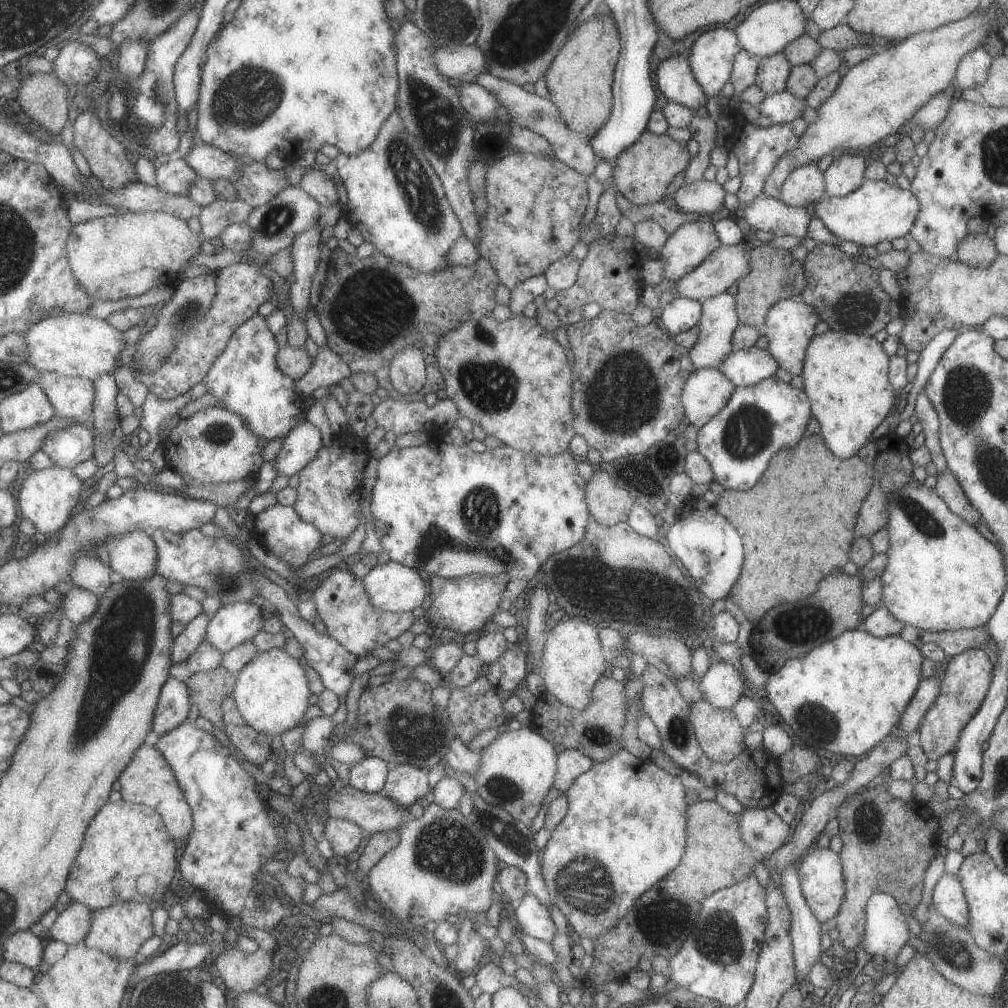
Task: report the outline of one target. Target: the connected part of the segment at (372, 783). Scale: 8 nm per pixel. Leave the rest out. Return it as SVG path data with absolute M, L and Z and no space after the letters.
M367 757L349 768L349 784L366 793L379 793L387 780L387 764L379 757Z

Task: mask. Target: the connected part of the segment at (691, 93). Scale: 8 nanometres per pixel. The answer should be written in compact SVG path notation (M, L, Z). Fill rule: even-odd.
M671 56L658 62L654 70L657 84L667 101L671 101L696 111L706 103L706 96L690 69L688 58Z

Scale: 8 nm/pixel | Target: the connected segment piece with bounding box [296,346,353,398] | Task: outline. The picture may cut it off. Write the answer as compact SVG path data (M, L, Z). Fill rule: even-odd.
M329 346L319 348L312 369L303 378L296 381L296 391L305 398L315 392L317 388L341 384L343 378L352 376L352 368L345 359Z

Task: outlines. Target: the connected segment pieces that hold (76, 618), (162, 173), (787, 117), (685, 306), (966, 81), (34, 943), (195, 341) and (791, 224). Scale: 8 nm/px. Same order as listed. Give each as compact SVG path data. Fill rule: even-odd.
M74 585L67 592L61 603L64 606L65 617L77 626L82 625L87 619L90 619L98 612L101 598L90 590Z
M168 157L155 168L157 185L174 195L190 196L190 190L200 177L185 158Z
M789 91L767 94L760 103L760 115L769 118L771 123L788 123L801 116L806 101L796 97Z
M675 296L655 313L655 319L663 330L674 336L698 324L701 314L700 302Z
M981 47L964 54L957 63L954 85L959 86L961 90L979 86L987 78L991 61L991 56Z
M31 930L15 933L5 941L4 958L40 970L45 968L44 947L47 938L33 934Z
M234 263L219 270L217 278L218 293L209 314L180 337L167 364L154 373L147 373L146 369L135 368L137 380L145 383L155 396L172 399L184 395L195 384L203 383L213 365L228 349L236 330L250 318L257 316L259 308L274 298L273 280L267 274L263 274L263 270L257 265Z
M763 193L749 206L739 207L735 217L742 217L756 232L763 231L776 236L805 238L807 225L811 219L805 208L792 207L781 199L765 196Z

